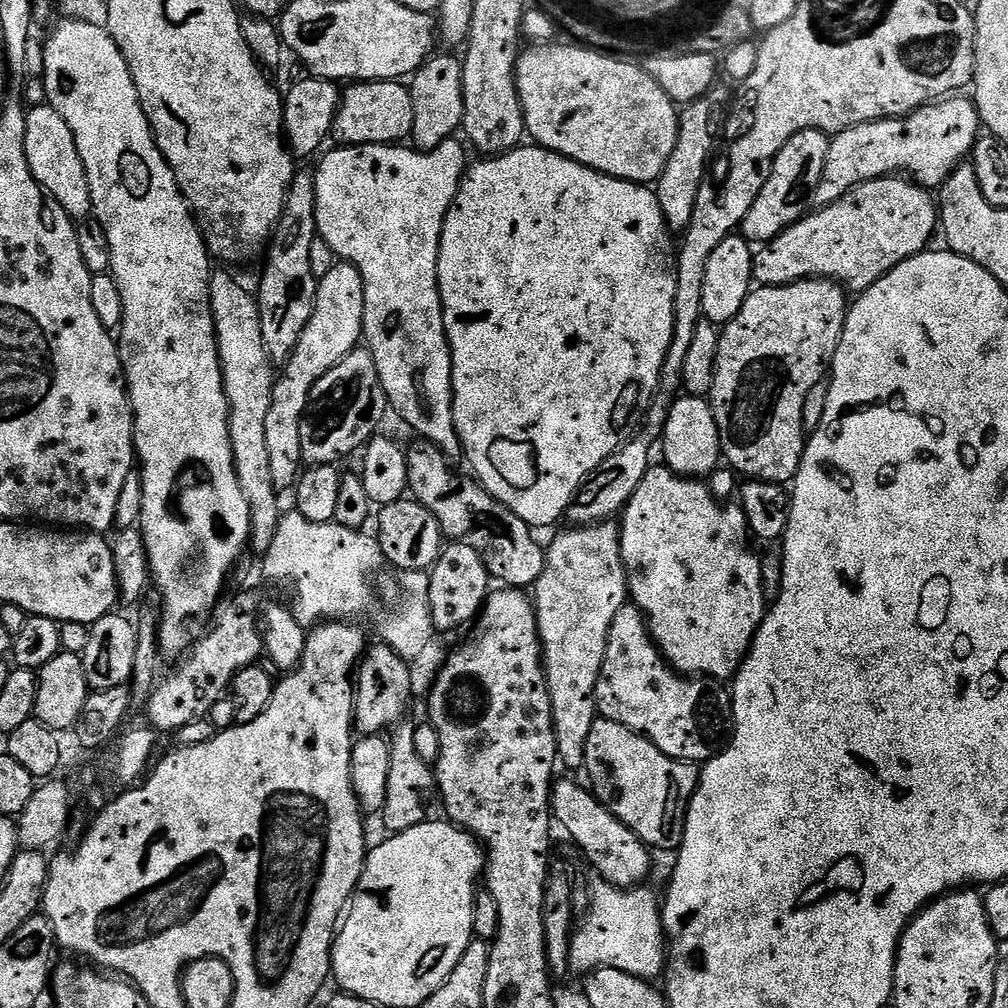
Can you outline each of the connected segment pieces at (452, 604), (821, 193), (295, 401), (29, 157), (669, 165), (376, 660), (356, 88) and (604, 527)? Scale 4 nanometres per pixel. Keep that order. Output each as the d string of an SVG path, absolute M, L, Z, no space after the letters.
M452 542L441 552L438 562L430 569L430 614L434 618L434 626L437 633L452 632L463 624L468 624L479 617L484 601L487 600L490 591L490 577L488 567L484 564L484 558L479 547L468 544L472 542Z
M953 94L945 99L924 105L906 116L890 120L871 120L868 124L859 124L844 132L837 132L831 137L826 166L822 170L822 178L816 187L814 197L817 205L832 204L838 198L845 196L851 188L857 188L871 180L883 176L910 174L911 179L929 190L939 189L946 182L948 175L971 153L977 140L982 135L980 115L975 104L964 94Z
M338 262L330 274L319 277L314 314L294 346L294 354L282 366L272 386L270 414L266 414L266 446L270 453L270 474L277 490L295 489L305 463L300 445L300 423L308 410L308 399L321 378L361 343L364 334L364 283L362 274L352 264Z
M46 102L41 103L41 108L27 109L26 162L30 162L30 170L40 187L56 199L58 206L62 206L73 221L80 222L93 215L86 166L82 166L74 134L70 126L66 126L66 118Z
M701 98L693 104L683 105L676 149L674 154L670 154L670 162L666 162L664 173L654 184L656 197L662 206L662 214L672 230L683 230L690 226L690 218L694 218L694 206L698 202L698 190L702 190L702 182L709 175L708 159L716 148L710 101L711 99Z
M376 642L373 648L371 645L367 649L354 684L354 728L357 733L365 736L383 733L383 728L398 723L407 714L412 704L412 672L408 668L411 668L409 661L403 660L389 644Z
M369 80L367 82L352 82L343 89L338 106L338 114L334 118L331 139L337 145L350 144L390 144L395 145L403 138L411 137L414 126L414 102L411 91L404 88L403 83L397 80Z
M605 522L602 524L585 524L583 526L565 527L565 532L560 532L549 543L544 558L544 569L534 585L534 603L536 606L536 617L538 618L538 630L540 631L540 644L544 647L544 673L548 679L550 690L550 706L554 718L554 734L556 735L556 754L561 765L568 768L584 767L584 755L586 754L586 738L590 738L590 726L598 718L596 711L596 687L598 686L598 674L602 670L602 662L606 654L606 642L610 634L610 626L614 622L614 614L622 610L624 604L629 603L630 593L628 590L628 575L624 569L622 558L622 546L620 545L620 529L615 523Z

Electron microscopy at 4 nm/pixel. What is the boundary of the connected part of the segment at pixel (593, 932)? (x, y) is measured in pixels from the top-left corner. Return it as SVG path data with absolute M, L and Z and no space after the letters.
M602 879L595 883L590 888L588 917L572 938L569 969L587 974L597 968L613 968L632 972L640 980L655 981L666 967L666 937L658 896L648 886L616 888Z

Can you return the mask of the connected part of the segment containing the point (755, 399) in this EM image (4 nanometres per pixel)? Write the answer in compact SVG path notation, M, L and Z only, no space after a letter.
M799 280L781 288L756 286L748 293L746 302L742 302L742 310L738 310L729 324L723 325L710 403L718 422L723 459L729 460L744 478L781 486L795 481L806 443L802 410L810 390L829 375L849 307L845 289L834 280Z

